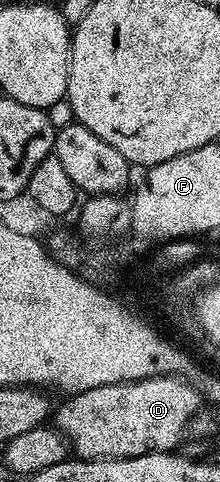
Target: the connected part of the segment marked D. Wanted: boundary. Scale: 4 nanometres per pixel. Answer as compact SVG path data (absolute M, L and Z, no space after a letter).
M158 374L156 378L143 378L139 382L122 382L121 384L105 384L101 388L89 388L88 390L81 390L78 394L72 394L66 400L68 402L58 403L57 409L53 414L54 425L63 433L64 438L67 439L67 445L70 453L79 460L94 460L97 458L136 458L137 456L145 456L146 454L166 454L168 452L175 452L180 449L181 443L184 441L188 433L191 422L201 410L201 394L193 385L185 382L179 378L181 376L172 376L170 374Z

